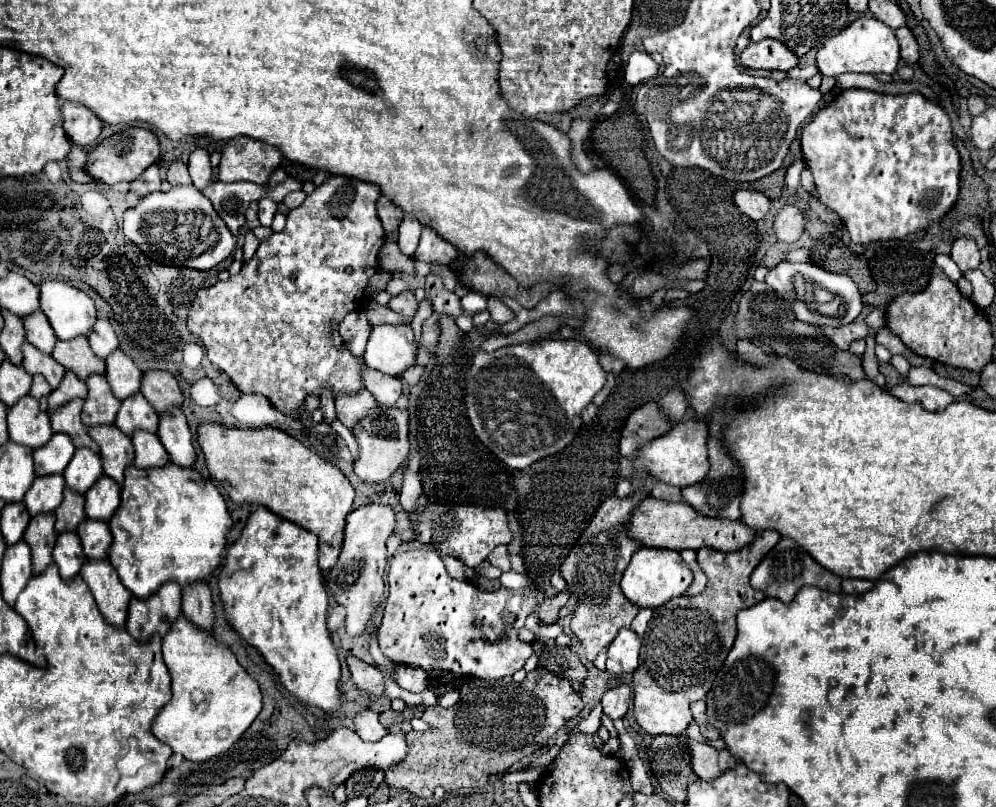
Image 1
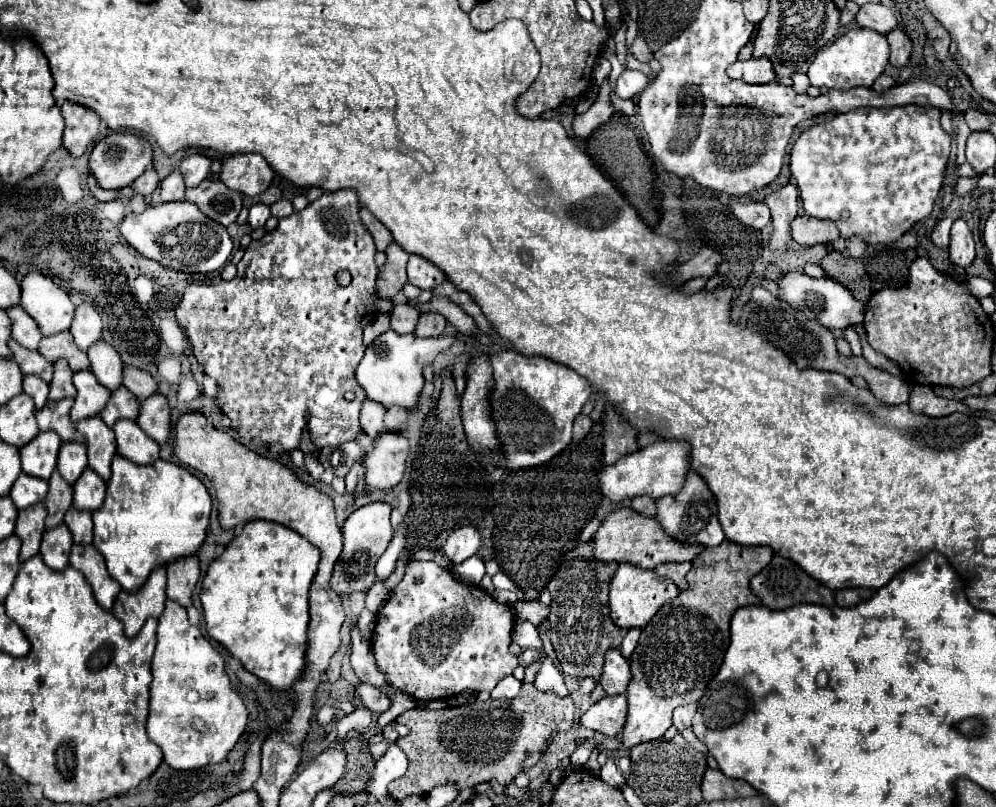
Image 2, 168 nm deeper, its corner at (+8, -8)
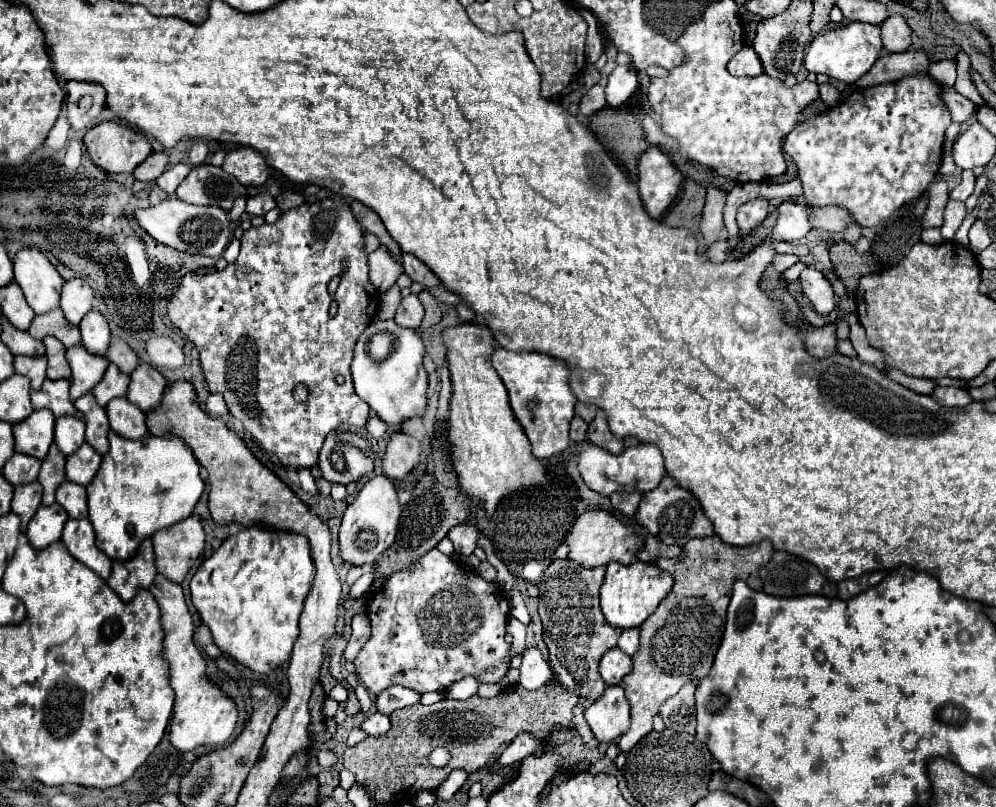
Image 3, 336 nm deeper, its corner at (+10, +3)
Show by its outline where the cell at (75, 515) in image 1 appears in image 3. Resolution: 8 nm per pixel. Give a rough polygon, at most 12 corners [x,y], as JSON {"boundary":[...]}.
{"boundary":[[52,443],[38,481],[42,505],[54,503],[56,487],[66,481],[64,453]]}

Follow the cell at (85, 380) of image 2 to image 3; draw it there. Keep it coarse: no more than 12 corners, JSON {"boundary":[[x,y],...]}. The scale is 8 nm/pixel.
{"boundary":[[66,349],[72,369],[70,399],[76,401],[102,379],[108,359]]}

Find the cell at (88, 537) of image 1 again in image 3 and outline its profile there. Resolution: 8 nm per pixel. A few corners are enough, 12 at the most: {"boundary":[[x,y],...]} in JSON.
{"boundary":[[64,481],[56,501],[72,519],[88,517],[86,487]]}

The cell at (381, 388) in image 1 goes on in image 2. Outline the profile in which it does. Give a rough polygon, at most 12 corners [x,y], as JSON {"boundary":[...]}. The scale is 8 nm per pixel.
{"boundary":[[362,402],[360,426],[370,438],[384,430],[384,404]]}

